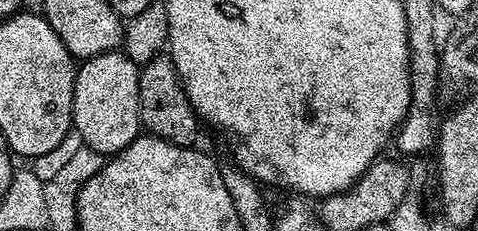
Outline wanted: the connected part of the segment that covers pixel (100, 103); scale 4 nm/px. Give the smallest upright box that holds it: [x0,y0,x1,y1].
[73,51,141,158]

